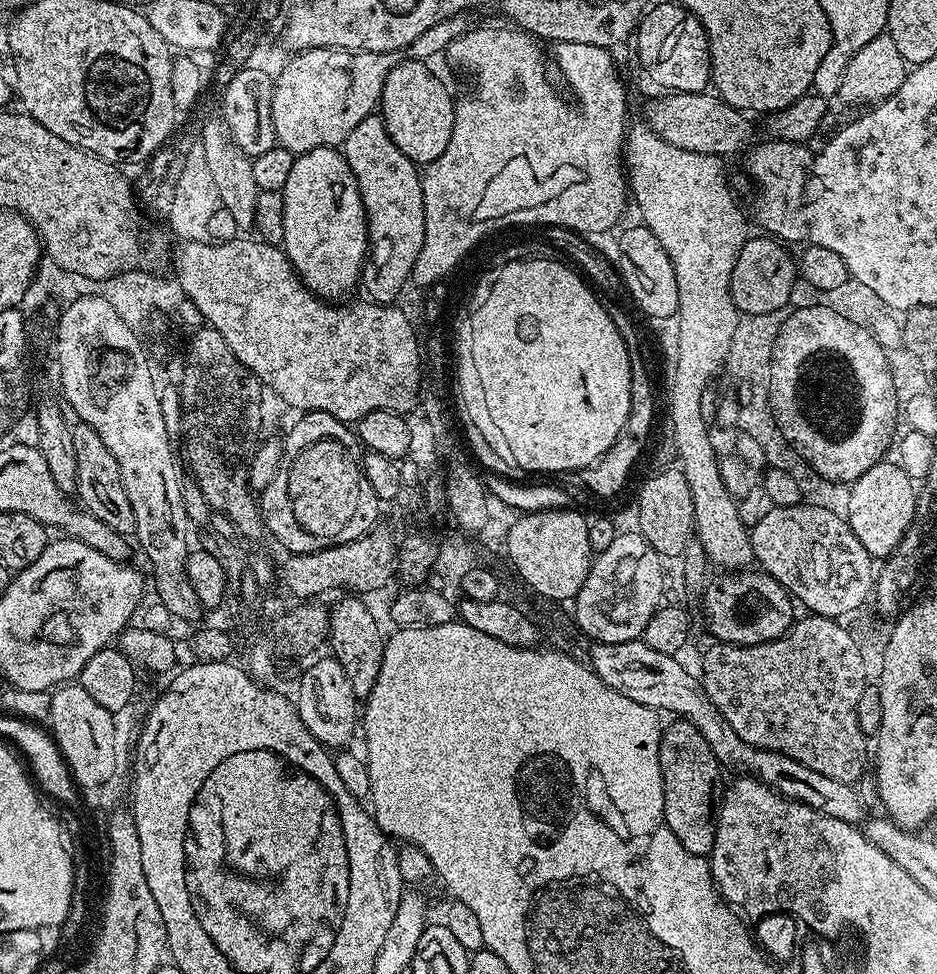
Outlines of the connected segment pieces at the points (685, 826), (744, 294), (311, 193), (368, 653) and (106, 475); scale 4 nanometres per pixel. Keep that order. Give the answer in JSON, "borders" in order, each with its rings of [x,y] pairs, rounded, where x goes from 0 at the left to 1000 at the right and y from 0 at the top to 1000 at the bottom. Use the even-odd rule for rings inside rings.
{"borders":[[[[733,737],[718,738],[718,743],[708,748],[704,765],[704,785],[707,786],[707,803],[709,804],[709,843],[719,852],[719,860],[728,864],[736,877],[759,880],[762,860],[764,859],[764,845],[768,839],[768,825],[773,821],[775,808],[774,794],[771,792],[768,780],[753,766],[753,758],[744,749],[739,740]]],[[[804,241],[792,253],[779,285],[779,298],[781,308],[785,311],[785,319],[795,324],[840,317],[850,287],[852,292],[852,271],[847,263],[840,259],[842,256],[823,241],[810,241]]],[[[336,152],[316,160],[314,171],[305,182],[303,199],[302,256],[324,294],[336,304],[351,310],[363,310],[386,287],[388,269],[393,262],[393,225],[386,211],[382,187],[369,166],[366,155],[359,152]]],[[[380,610],[364,611],[359,621],[353,621],[350,629],[350,656],[354,661],[353,672],[364,682],[375,707],[384,721],[392,719],[395,708],[403,700],[403,688],[408,688],[408,671],[412,660],[411,650],[406,650],[406,641],[401,632],[387,620]]],[[[85,434],[77,441],[79,450],[79,466],[83,469],[83,499],[81,505],[85,509],[84,516],[100,532],[108,533],[117,543],[131,548],[144,547],[143,524],[139,524],[139,511],[134,511],[134,503],[130,499],[130,491],[126,483],[126,474],[113,458],[109,458],[109,450],[100,446],[94,435]]]]}

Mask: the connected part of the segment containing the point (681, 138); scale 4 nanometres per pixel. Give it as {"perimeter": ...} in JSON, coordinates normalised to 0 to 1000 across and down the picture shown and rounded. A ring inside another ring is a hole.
{"perimeter":[[[759,93],[750,94],[713,94],[704,97],[700,104],[692,111],[692,119],[689,125],[698,133],[698,138],[702,138],[711,146],[715,146],[715,150],[724,150],[728,154],[741,154],[745,158],[758,158],[769,162],[778,162],[787,156],[793,157],[795,153],[804,147],[803,127],[797,118],[791,115],[789,111],[779,109],[775,104]]]}

